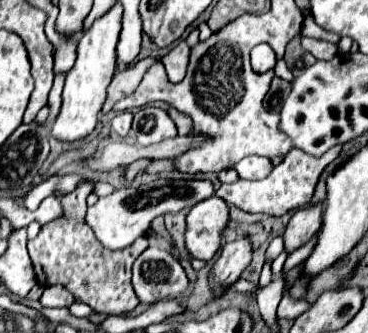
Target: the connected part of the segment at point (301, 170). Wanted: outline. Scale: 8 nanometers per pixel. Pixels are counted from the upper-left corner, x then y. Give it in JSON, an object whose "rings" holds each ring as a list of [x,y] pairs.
{"rings":[[[339,147],[329,149],[325,155],[321,157],[311,157],[309,153],[303,153],[299,149],[291,149],[283,161],[279,165],[275,165],[275,169],[269,173],[269,177],[261,179],[261,181],[245,181],[239,179],[237,183],[229,183],[229,185],[221,185],[216,191],[218,197],[223,197],[227,203],[236,207],[241,207],[247,213],[269,213],[269,215],[283,215],[287,211],[305,207],[311,203],[311,197],[315,193],[315,185],[319,181],[321,171],[339,155]]]}

